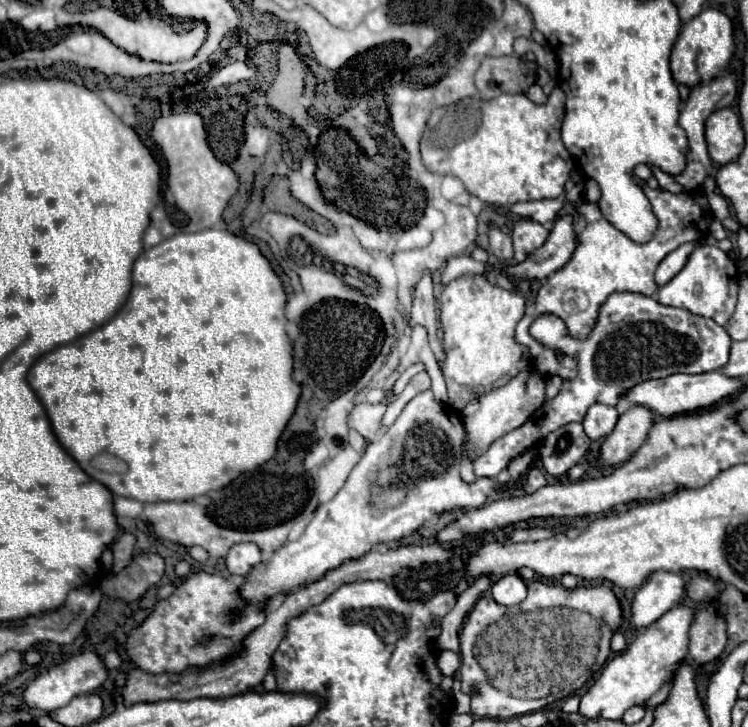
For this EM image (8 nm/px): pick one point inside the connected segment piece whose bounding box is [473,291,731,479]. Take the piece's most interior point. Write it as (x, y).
(636, 338)

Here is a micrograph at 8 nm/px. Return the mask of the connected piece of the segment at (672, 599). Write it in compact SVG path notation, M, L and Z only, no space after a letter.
M655 571L647 583L635 593L633 599L633 625L637 629L651 625L663 613L667 613L673 603L677 605L685 595L685 579L671 571Z

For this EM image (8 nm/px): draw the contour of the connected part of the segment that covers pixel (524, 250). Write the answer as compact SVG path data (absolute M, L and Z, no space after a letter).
M521 219L513 225L513 247L515 247L515 261L521 263L531 255L537 247L547 241L547 229L531 219Z

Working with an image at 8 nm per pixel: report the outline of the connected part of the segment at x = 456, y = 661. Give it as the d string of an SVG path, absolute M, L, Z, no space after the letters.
M441 651L441 655L439 655L439 669L443 671L443 675L453 677L457 673L459 665L461 665L459 653L455 653L455 651Z

